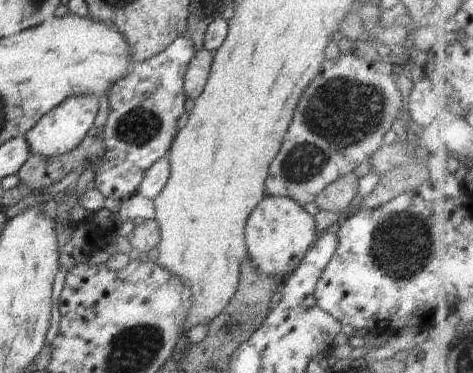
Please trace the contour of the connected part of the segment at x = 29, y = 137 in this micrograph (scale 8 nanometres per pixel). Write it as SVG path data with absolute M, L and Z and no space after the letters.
M82 95L67 98L60 106L49 110L24 136L32 155L55 157L74 150L84 140L95 124L99 97Z

